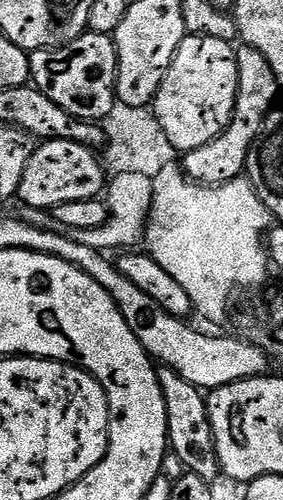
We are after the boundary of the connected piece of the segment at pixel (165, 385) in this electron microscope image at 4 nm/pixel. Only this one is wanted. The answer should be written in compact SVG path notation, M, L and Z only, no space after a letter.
M160 368L159 382L161 391L165 395L170 452L184 465L182 468L186 472L197 475L197 479L202 481L215 483L215 480L220 480L221 470L204 390L193 383L188 383L186 379L181 379L181 375L177 375L172 369Z

